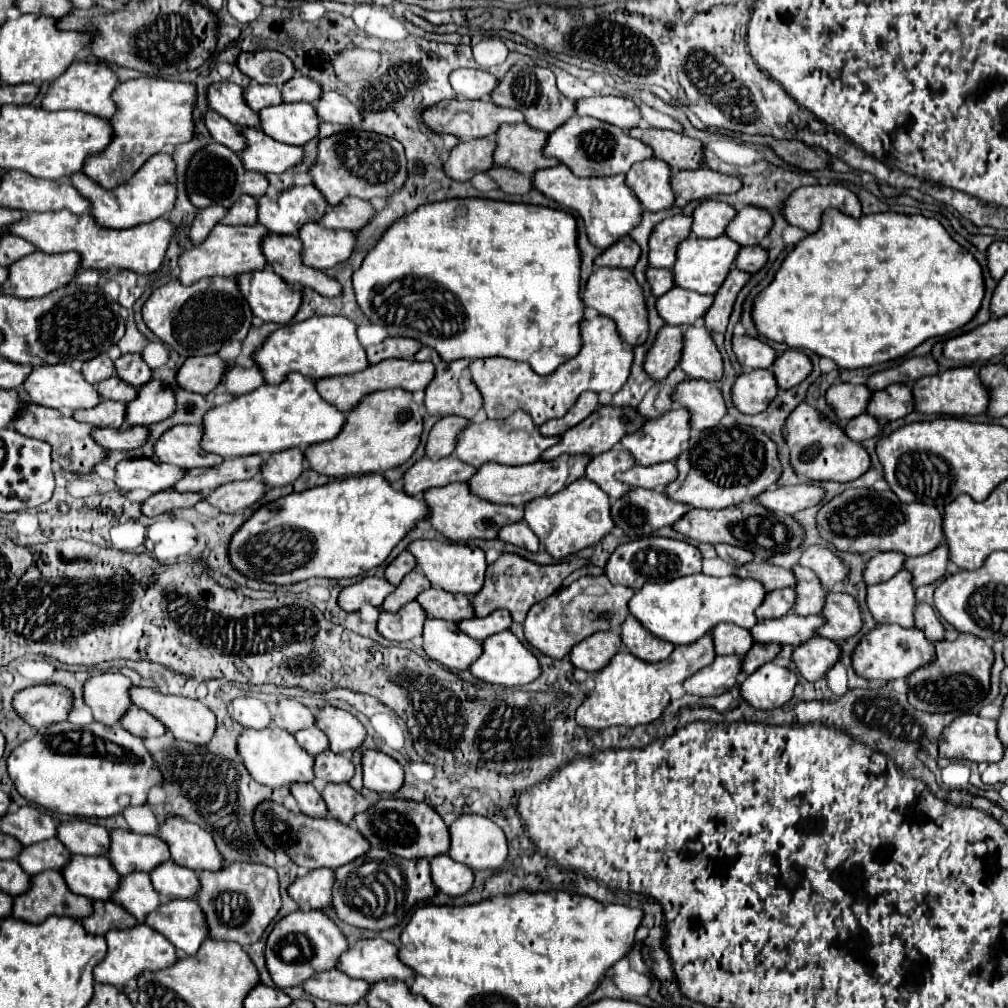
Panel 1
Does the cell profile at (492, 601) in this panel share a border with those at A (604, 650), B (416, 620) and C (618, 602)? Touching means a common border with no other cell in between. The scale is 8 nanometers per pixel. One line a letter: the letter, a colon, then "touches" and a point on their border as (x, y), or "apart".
A: apart
B: apart
C: touches (540, 601)

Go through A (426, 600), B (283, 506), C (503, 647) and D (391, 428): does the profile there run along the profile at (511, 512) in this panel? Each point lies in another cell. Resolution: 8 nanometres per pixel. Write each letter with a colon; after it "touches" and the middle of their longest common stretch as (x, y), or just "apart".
A: apart
B: touches (427, 506)
C: apart
D: apart

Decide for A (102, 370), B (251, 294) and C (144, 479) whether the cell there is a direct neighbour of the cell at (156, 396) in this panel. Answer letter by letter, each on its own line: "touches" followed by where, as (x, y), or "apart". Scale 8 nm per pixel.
A: apart
B: apart
C: apart

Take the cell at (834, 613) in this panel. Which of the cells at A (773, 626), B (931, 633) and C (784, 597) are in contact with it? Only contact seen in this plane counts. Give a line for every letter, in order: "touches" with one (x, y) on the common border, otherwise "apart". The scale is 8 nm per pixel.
A: touches (820, 625)
B: apart
C: apart

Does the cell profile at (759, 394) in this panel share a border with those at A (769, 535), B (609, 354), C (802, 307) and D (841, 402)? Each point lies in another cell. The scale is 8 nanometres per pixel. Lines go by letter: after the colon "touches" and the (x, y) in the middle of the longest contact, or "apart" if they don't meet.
A: apart
B: apart
C: apart
D: apart

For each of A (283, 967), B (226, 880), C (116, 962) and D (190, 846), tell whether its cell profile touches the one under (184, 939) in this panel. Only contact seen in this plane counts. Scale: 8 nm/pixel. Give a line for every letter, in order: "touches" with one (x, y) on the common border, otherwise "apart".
A: apart
B: touches (205, 915)
C: touches (164, 936)
D: apart

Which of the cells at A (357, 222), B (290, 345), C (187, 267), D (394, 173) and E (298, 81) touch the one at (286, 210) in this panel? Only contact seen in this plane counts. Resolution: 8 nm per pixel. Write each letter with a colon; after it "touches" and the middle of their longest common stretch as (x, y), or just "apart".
A: touches (323, 214)
B: apart
C: touches (262, 225)
D: touches (321, 193)
E: apart

